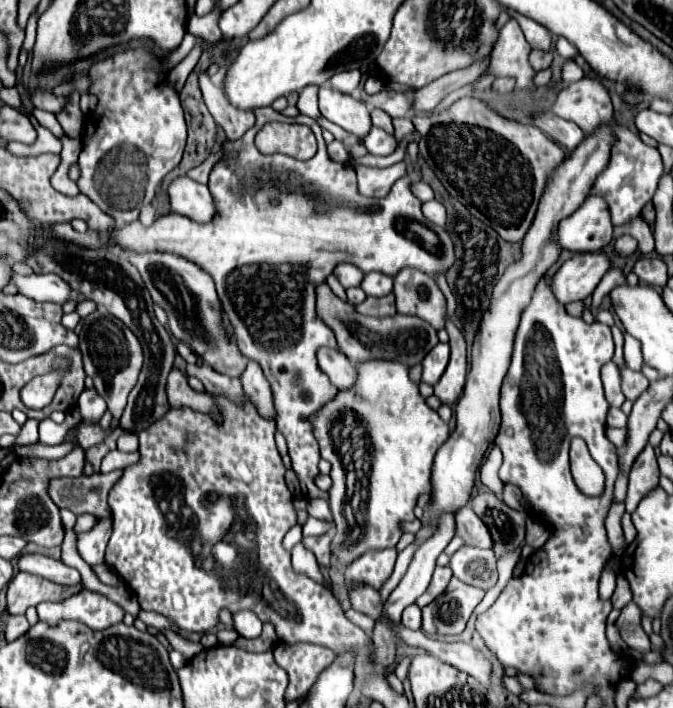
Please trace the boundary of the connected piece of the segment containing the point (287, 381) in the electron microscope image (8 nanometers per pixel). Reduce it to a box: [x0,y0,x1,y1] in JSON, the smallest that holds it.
[42,115,454,501]

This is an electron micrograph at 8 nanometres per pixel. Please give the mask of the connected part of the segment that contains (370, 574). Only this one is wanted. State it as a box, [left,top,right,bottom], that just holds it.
[344,547,396,589]

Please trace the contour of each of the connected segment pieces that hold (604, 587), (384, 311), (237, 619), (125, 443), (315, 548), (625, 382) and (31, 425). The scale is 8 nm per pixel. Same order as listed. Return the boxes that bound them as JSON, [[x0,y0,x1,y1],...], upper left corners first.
[[600,569,616,599],[356,295,396,317],[234,609,262,639],[118,433,138,453],[302,533,332,567],[620,369,648,401],[16,419,40,445]]

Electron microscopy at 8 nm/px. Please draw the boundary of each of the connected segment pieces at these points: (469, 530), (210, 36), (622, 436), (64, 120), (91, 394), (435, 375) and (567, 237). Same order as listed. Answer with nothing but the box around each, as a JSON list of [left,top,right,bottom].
[[456,505,492,547],[188,11,224,41],[606,427,626,449],[56,93,84,139],[78,387,106,423],[422,343,450,385],[556,197,612,253]]

